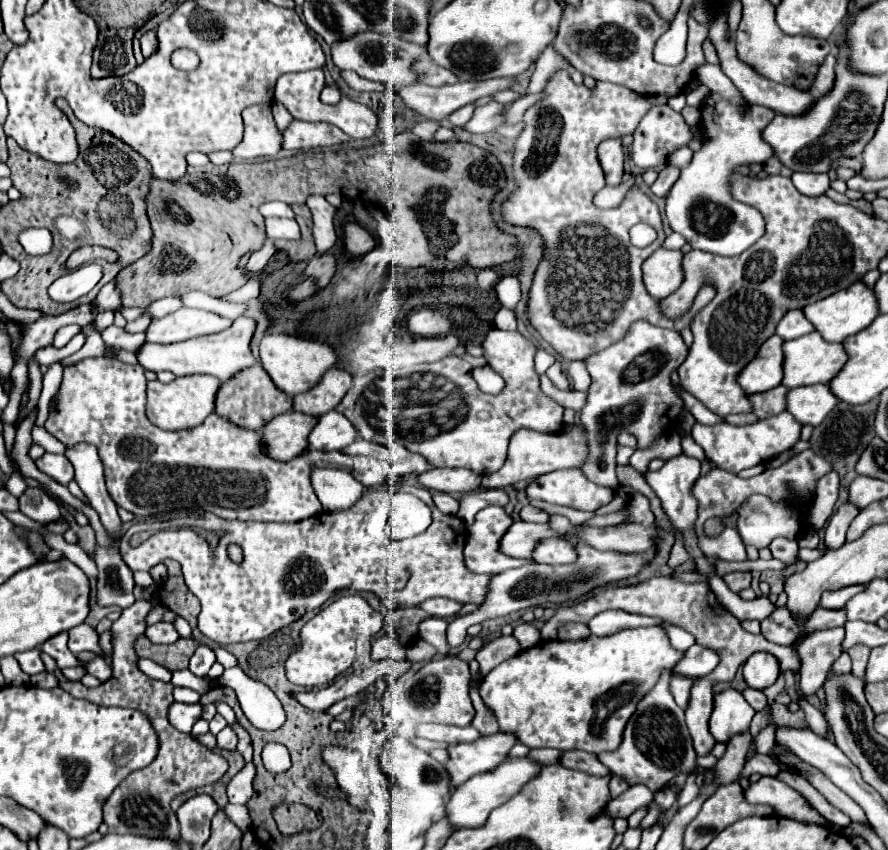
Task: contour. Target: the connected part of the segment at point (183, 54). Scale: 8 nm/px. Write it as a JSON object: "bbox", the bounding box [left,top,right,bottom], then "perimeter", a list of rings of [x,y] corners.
{"bbox":[171,49,200,71],"perimeter":[[[189,49],[176,50],[171,56],[171,63],[177,69],[187,69],[188,71],[198,68],[200,59],[195,52]]]}

